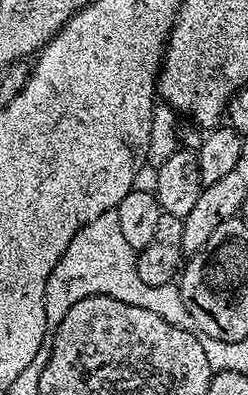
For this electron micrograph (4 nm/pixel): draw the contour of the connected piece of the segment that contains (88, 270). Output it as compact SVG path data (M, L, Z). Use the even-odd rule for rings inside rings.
M116 209L102 212L98 220L90 220L90 224L86 224L77 232L74 240L70 240L66 252L46 280L44 307L48 331L55 331L56 326L62 324L62 316L66 316L66 312L74 308L78 300L86 300L99 294L122 300L122 304L134 304L134 308L146 308L154 312L154 316L162 316L162 320L182 318L186 312L186 304L182 304L179 289L142 284L136 267L137 253L122 237Z

